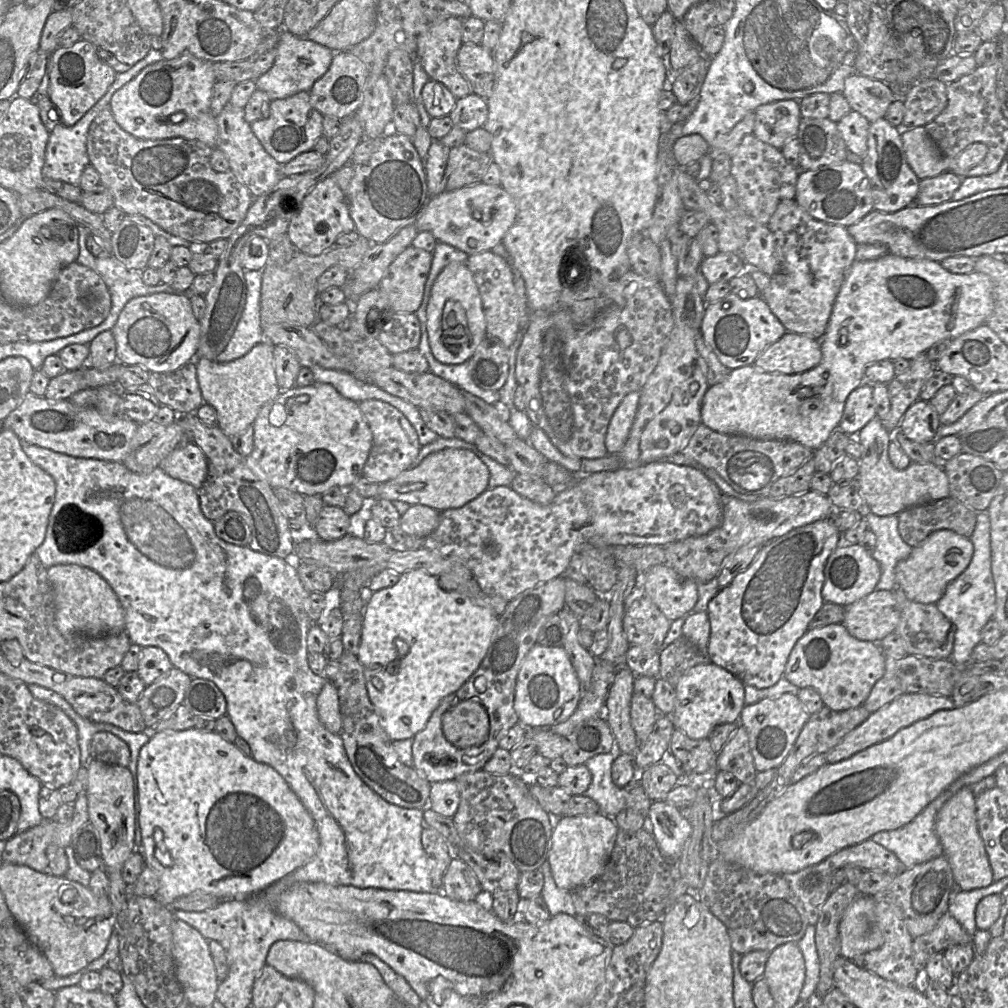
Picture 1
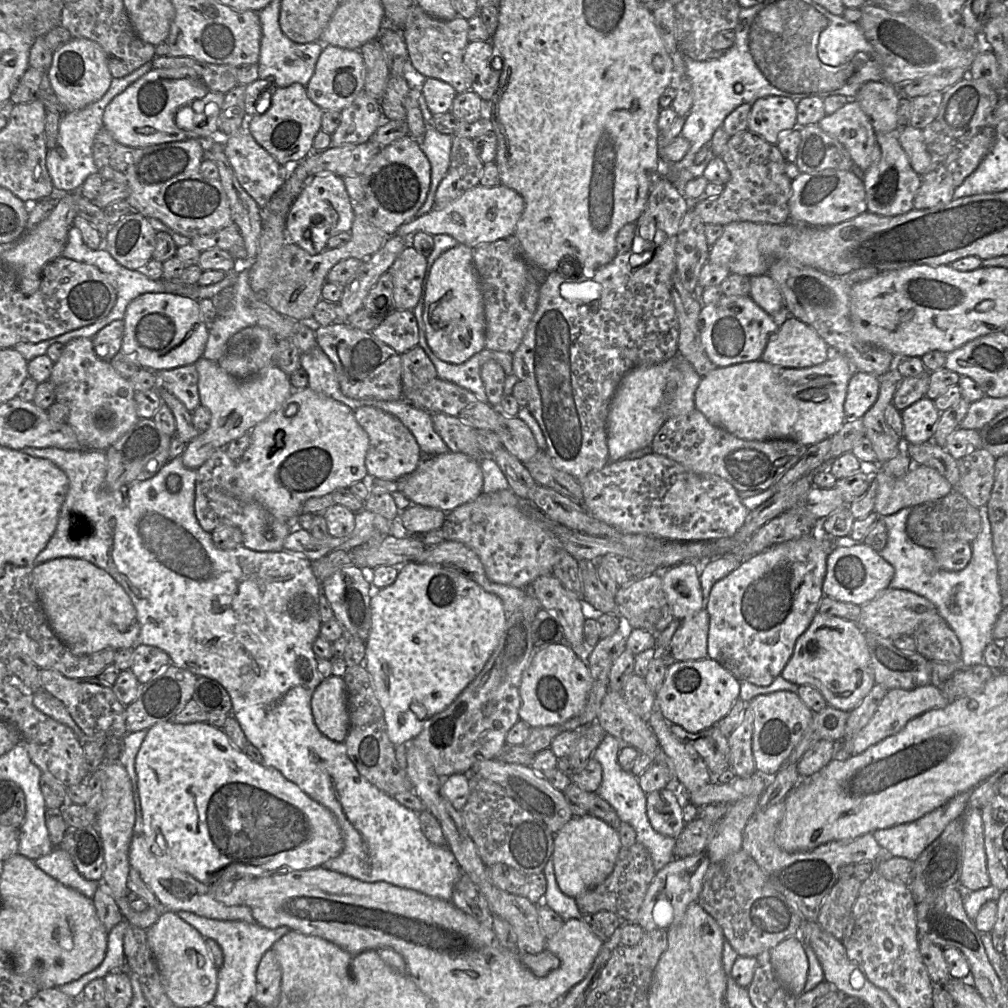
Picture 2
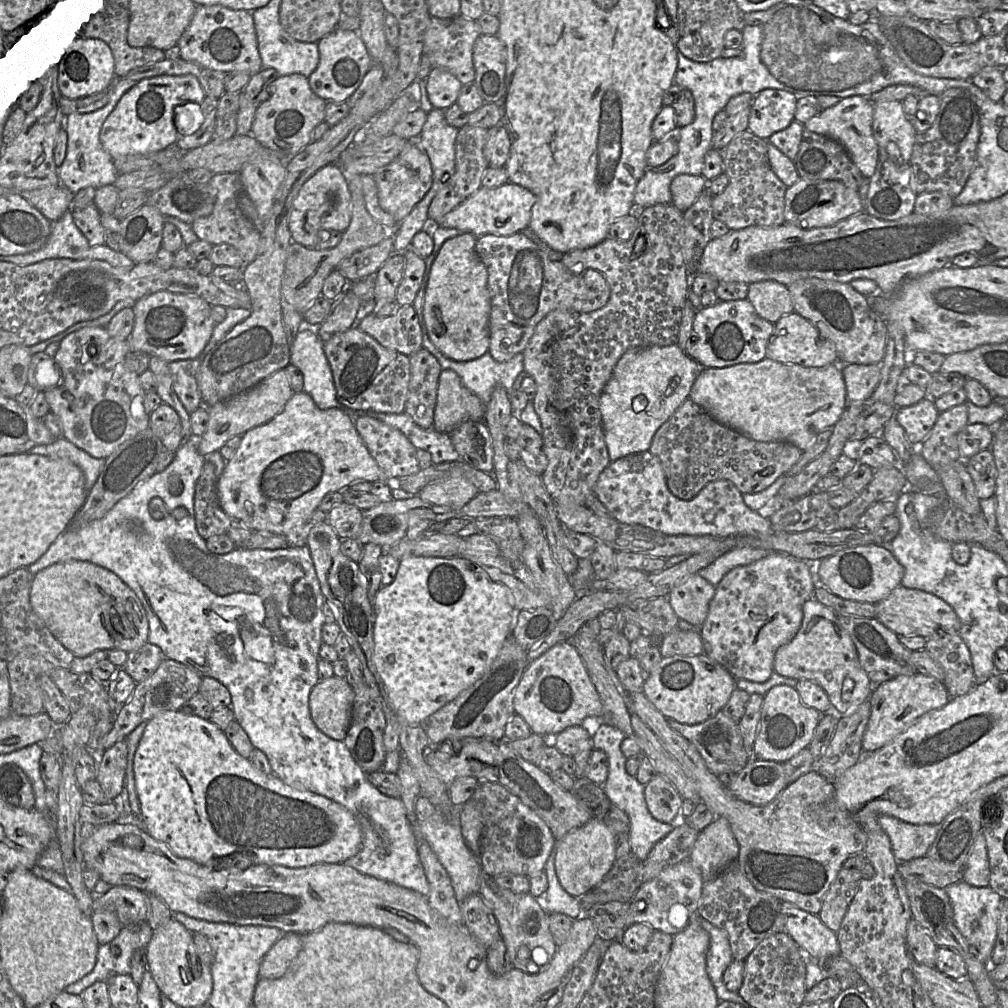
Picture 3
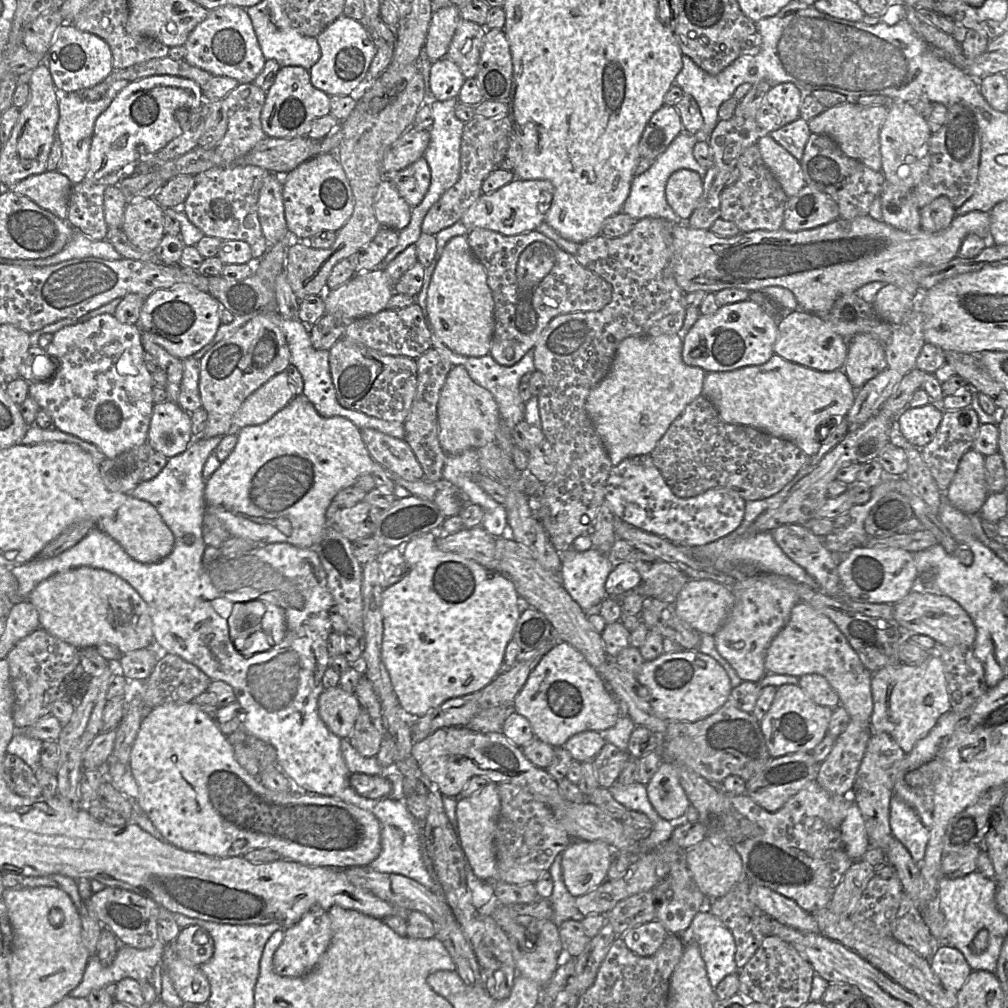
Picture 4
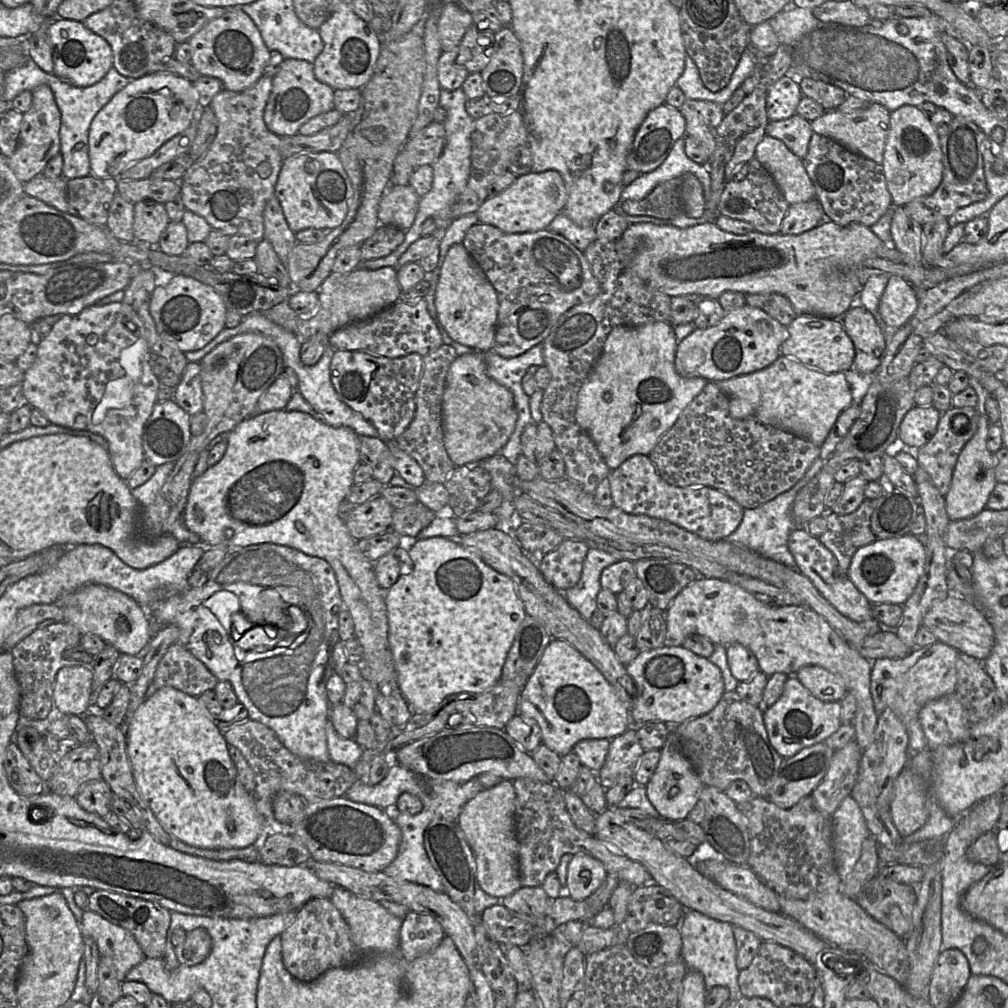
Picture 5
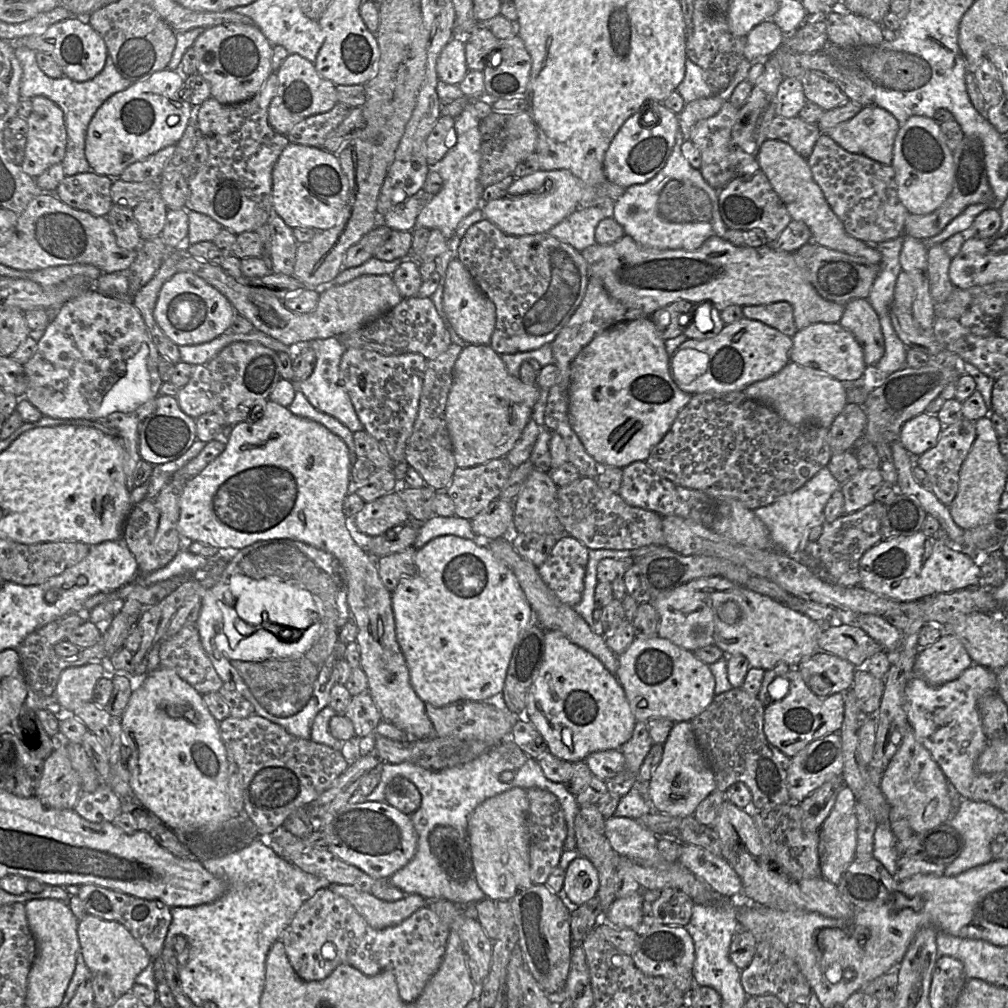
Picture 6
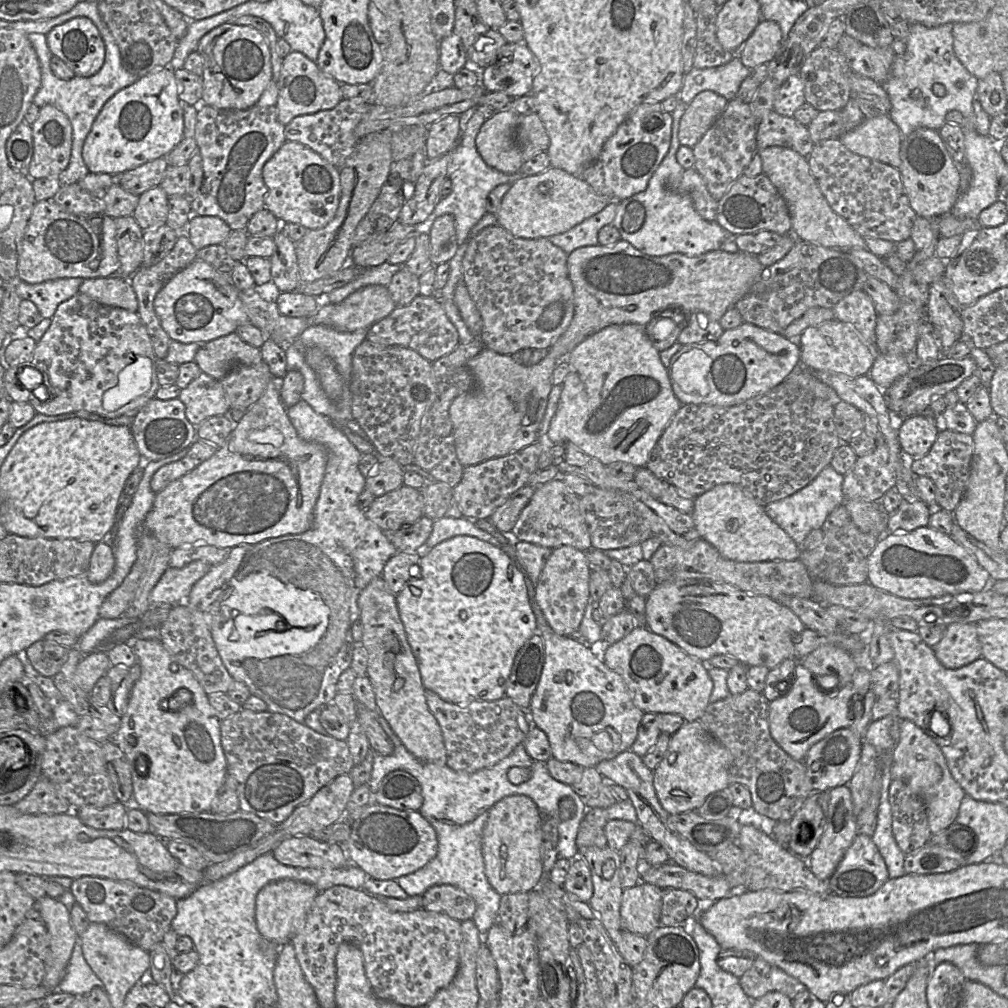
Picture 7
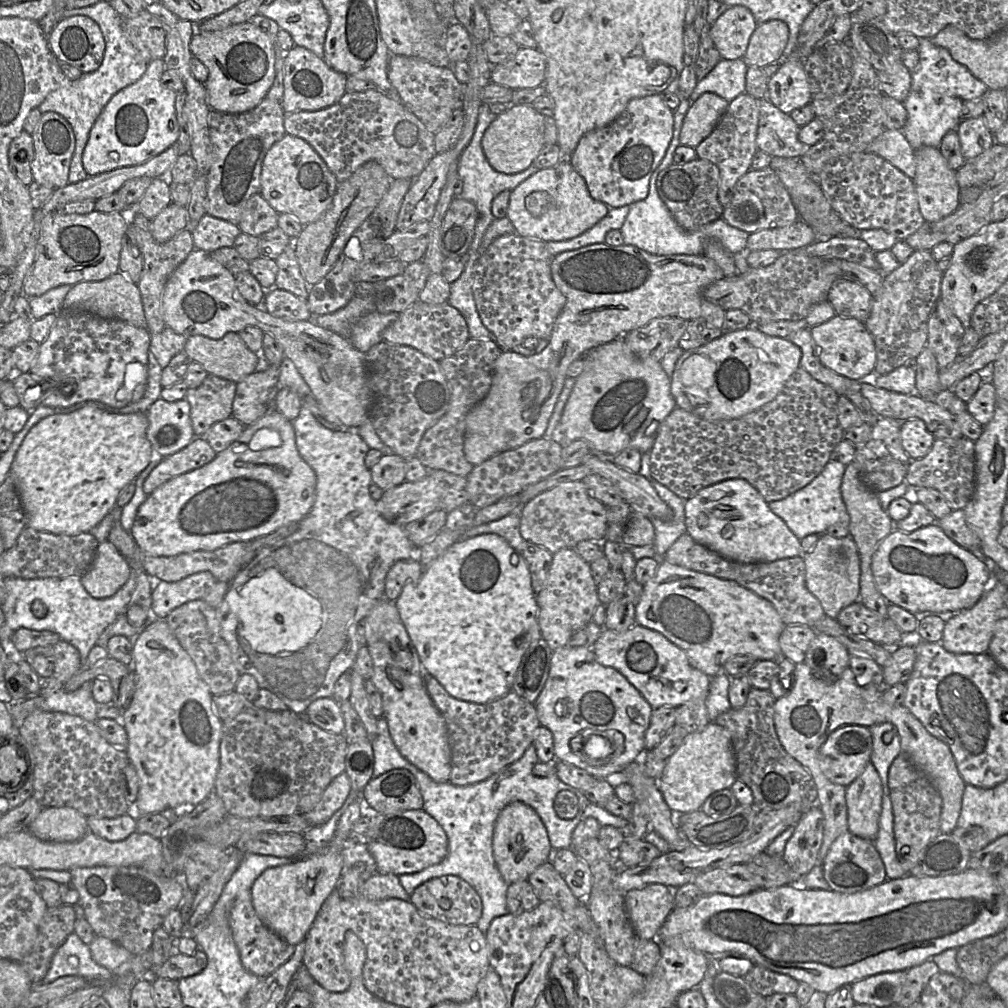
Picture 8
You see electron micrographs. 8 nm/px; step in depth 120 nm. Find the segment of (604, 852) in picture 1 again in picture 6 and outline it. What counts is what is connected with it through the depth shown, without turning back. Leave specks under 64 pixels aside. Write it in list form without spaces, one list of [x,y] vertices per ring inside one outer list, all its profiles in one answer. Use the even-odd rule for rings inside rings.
[[[579,855],[566,869],[563,897],[571,907],[579,907],[597,895],[599,875],[593,863]]]

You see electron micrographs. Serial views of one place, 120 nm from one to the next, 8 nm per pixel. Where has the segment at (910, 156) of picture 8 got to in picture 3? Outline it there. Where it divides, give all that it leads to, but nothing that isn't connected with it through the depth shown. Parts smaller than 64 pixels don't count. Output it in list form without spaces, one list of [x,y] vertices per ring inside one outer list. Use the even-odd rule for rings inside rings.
[[[861,96],[842,98],[834,106],[809,119],[804,123],[804,128],[840,143],[863,177],[869,179],[875,173],[879,159],[878,145],[872,131],[873,112],[874,104],[869,98]]]

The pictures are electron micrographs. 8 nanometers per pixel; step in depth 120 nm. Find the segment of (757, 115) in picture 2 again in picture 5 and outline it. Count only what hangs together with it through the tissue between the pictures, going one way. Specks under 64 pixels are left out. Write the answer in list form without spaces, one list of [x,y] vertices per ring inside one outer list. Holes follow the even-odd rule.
[[[784,75],[769,89],[766,98],[766,113],[769,121],[787,119],[796,114],[796,108],[803,94],[798,79]]]

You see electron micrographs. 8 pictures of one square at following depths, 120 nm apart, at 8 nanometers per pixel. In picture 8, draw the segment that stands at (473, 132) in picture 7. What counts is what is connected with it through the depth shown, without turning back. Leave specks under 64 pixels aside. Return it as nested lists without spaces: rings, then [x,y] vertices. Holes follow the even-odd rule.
[[[490,104],[481,105],[472,139],[458,158],[458,175],[463,182],[463,189],[460,195],[456,196],[474,203],[478,210],[475,234],[468,252],[475,252],[479,248],[486,229],[495,218],[491,211],[492,201],[495,196],[504,190],[512,191],[521,182],[539,170],[536,166],[530,165],[527,169],[521,172],[505,174],[498,172],[489,164],[481,145],[484,132],[490,123],[497,117],[497,115],[490,111],[489,105]]]

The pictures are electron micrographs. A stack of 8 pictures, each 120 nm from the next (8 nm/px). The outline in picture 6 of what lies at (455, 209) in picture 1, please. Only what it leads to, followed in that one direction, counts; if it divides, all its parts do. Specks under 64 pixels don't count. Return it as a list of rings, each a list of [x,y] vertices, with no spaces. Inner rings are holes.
[[[567,169],[538,170],[516,178],[504,195],[483,202],[481,210],[487,220],[512,236],[548,232],[581,206],[585,184]]]

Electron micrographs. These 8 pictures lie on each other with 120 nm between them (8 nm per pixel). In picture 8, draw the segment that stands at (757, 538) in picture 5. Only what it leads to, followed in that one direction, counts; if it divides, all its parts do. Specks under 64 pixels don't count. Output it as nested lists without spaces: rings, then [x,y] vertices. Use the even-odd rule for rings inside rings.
[[[829,460],[821,473],[807,486],[782,500],[769,502],[769,509],[785,522],[799,540],[810,534],[822,535],[835,524],[849,527],[850,516],[841,495],[845,469],[843,463]]]

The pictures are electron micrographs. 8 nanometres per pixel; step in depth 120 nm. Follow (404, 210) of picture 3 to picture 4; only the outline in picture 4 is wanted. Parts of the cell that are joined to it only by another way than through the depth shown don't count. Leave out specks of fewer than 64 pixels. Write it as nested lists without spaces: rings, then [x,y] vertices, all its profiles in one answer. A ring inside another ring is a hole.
[[[421,157],[402,170],[385,172],[383,179],[388,179],[409,206],[415,207],[429,188],[430,168],[425,158]]]

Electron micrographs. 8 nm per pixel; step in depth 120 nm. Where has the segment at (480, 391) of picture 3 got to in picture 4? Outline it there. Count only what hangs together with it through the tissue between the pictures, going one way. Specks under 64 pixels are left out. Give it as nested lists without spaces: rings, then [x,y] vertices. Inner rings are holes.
[[[426,320],[425,323],[431,334],[432,348],[436,349],[454,366],[464,366],[471,379],[493,395],[498,405],[500,418],[506,423],[512,434],[514,427],[524,420],[525,403],[521,400],[519,395],[519,384],[524,374],[532,373],[536,370],[534,366],[534,349],[528,350],[522,359],[514,365],[503,366],[499,364],[490,353],[481,357],[471,357],[450,350],[436,335],[430,320]]]

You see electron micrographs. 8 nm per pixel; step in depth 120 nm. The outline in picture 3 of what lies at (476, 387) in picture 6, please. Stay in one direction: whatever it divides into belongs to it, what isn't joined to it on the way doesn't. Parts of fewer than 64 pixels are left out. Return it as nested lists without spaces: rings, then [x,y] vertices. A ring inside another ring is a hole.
[[[451,369],[442,370],[433,428],[438,432],[450,433],[465,421],[482,421],[486,414],[486,404],[468,390],[458,374]]]

